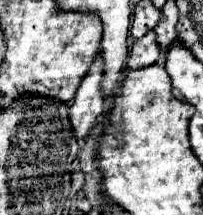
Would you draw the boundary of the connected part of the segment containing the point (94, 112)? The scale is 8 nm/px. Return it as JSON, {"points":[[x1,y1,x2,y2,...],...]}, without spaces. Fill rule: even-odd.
{"points":[[99,52,71,104,71,126,75,128,77,138,85,138,87,132,97,122,97,116,107,110,107,96,103,94,103,88,101,88,103,66,105,66,105,60]]}

